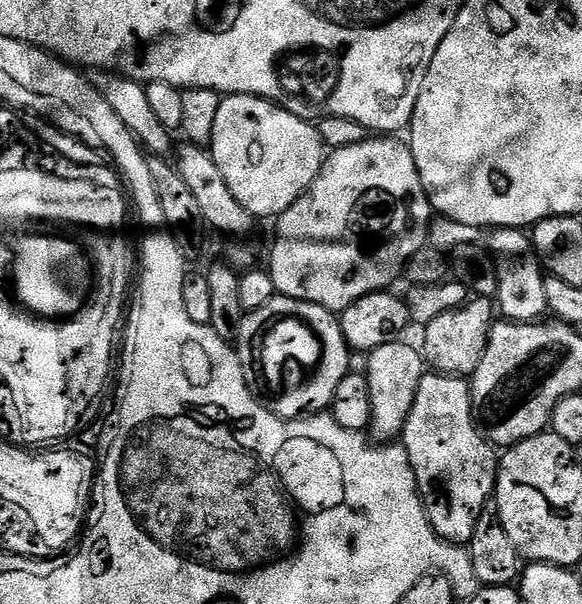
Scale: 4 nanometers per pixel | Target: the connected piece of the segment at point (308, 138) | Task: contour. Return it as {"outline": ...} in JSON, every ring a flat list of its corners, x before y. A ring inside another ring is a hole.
{"outline":[[233,94,218,101,208,151,216,166,220,166,220,174,224,174,228,190,236,194,236,202,240,202,240,206,244,206,244,210,248,210,255,218,273,217,283,212,289,204,294,204,314,180,324,159,322,139,318,137,317,127,309,119,284,110,281,104,261,100,259,96]]}

